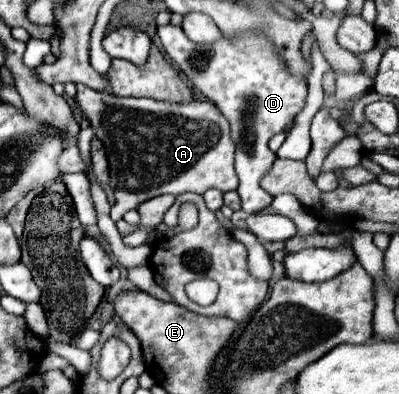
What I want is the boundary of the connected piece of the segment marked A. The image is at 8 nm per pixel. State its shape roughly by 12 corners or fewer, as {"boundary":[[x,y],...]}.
{"boundary":[[77,84],[107,150],[111,220],[159,194],[237,190],[207,100]]}

